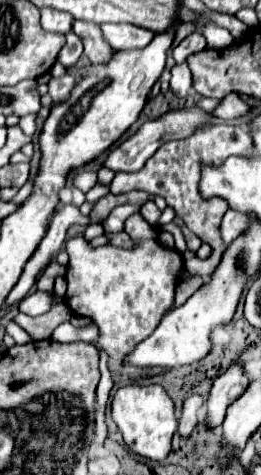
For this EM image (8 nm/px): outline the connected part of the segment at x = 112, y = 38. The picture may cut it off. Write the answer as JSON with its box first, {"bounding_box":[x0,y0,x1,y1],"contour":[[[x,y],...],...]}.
{"bounding_box":[101,24,155,50],"contour":[[[101,24],[101,32],[105,42],[115,50],[145,48],[155,36],[155,32],[133,24]]]}

